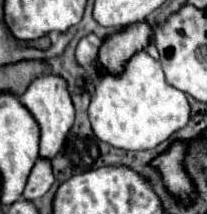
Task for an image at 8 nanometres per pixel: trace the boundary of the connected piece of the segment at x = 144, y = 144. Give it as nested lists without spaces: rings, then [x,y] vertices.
[[[139,51],[133,59],[129,59],[123,75],[103,75],[99,79],[91,97],[89,119],[93,133],[103,143],[127,151],[139,151],[153,149],[167,141],[175,131],[183,129],[191,119],[191,107],[187,95],[165,81],[161,63],[147,51]]]

